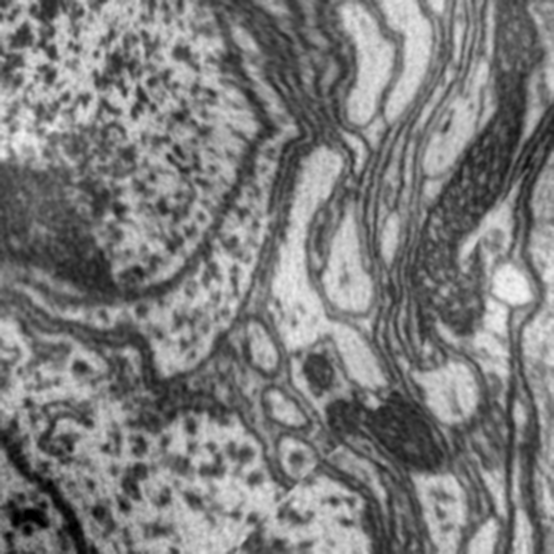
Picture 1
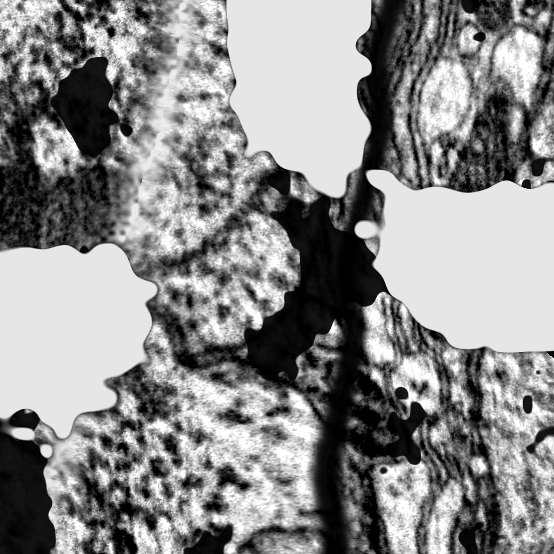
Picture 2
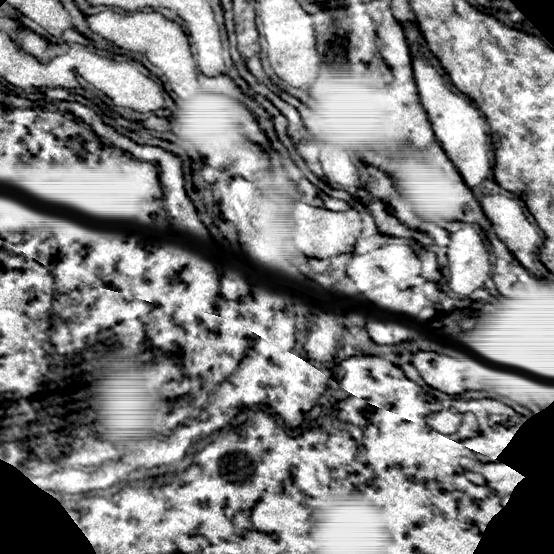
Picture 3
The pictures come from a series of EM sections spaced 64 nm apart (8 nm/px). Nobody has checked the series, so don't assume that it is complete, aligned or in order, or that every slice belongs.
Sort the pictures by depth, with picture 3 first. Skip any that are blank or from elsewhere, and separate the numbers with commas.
3, 1, 2

